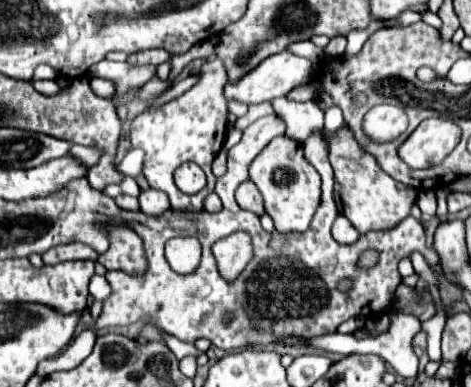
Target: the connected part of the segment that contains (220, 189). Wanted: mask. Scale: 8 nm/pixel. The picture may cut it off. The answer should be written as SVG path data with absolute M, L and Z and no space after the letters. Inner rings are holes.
M276 114L264 116L264 118L256 120L254 124L250 124L244 130L242 140L236 146L232 146L230 152L228 152L227 172L216 179L214 192L220 196L222 202L222 210L218 214L198 212L198 216L174 216L174 212L168 210L166 216L152 218L152 216L146 216L142 212L122 212L116 206L116 226L130 226L132 230L138 230L138 232L142 230L140 238L144 242L144 254L146 254L146 260L148 260L148 268L140 276L126 274L126 272L108 272L106 274L106 280L112 286L112 294L104 302L102 314L96 320L98 328L106 328L106 326L128 326L128 324L134 324L134 322L144 324L144 318L146 318L144 314L148 314L154 324L158 324L168 334L180 338L182 342L194 344L198 338L206 338L206 340L212 342L212 346L222 348L226 352L236 352L236 350L244 350L244 348L250 348L250 346L262 346L262 348L266 348L266 346L272 346L272 344L280 342L286 336L300 336L300 338L310 340L314 336L324 336L324 334L336 332L336 328L342 322L350 320L350 318L360 318L360 316L362 318L370 318L370 316L380 316L382 312L386 312L392 306L392 302L394 302L392 294L400 286L400 274L398 274L396 266L398 266L398 262L402 258L410 258L412 252L420 252L430 266L440 264L440 256L436 254L436 250L426 244L426 236L424 236L422 224L418 220L414 220L412 216L408 216L406 220L402 220L402 224L398 224L398 228L392 228L390 232L368 232L368 234L362 234L350 246L338 244L332 238L330 228L332 228L332 222L338 216L338 208L336 208L336 202L334 202L334 174L332 174L332 166L330 166L328 154L326 154L326 140L322 136L318 136L318 134L312 134L304 142L304 158L322 176L322 204L320 204L320 208L318 208L318 212L316 212L316 216L314 216L314 220L310 224L310 230L300 232L300 234L292 232L288 248L282 254L274 252L274 260L272 260L272 250L268 248L270 234L264 232L264 228L260 226L260 218L258 216L254 216L252 212L246 212L246 210L238 208L238 204L234 200L234 192L236 192L242 182L246 182L250 178L248 176L248 166L252 164L252 160L268 146L268 142L272 138L282 136L284 130L286 130L286 124ZM238 230L244 230L244 232L248 232L252 236L256 258L252 258L252 262L246 266L246 270L242 272L242 276L234 284L226 284L222 280L222 276L218 274L216 264L212 264L212 250L210 250L210 246L216 240L224 238L224 236L230 236L230 234L234 234ZM174 236L194 236L202 244L202 262L200 262L200 266L192 274L176 274L168 266L168 262L164 258L164 244L170 238L174 238ZM364 250L378 250L380 252L378 262L374 266L370 266L370 268L360 268L358 266L360 254ZM342 280L350 280L352 286L350 286L348 292L338 290L338 284Z

